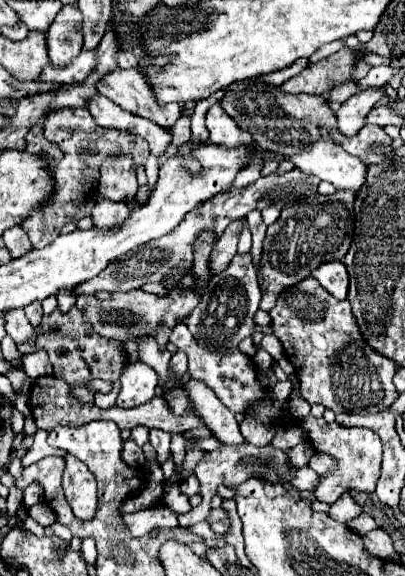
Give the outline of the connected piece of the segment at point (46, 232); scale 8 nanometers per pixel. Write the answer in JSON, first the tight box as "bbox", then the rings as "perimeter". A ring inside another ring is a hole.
{"bbox":[22,107,150,249],"perimeter":[[[64,107],[64,109],[50,111],[44,121],[44,137],[48,141],[58,143],[58,147],[64,151],[64,159],[56,163],[54,167],[56,191],[52,201],[42,211],[34,211],[22,223],[22,229],[30,237],[34,249],[42,249],[48,243],[52,243],[60,235],[60,229],[66,223],[78,221],[92,213],[94,191],[98,185],[98,179],[96,179],[98,167],[102,159],[106,159],[106,155],[120,155],[122,151],[126,151],[134,159],[134,163],[142,163],[150,155],[148,143],[142,141],[138,135],[130,135],[128,131],[122,131],[122,129],[102,129],[98,127],[98,123],[94,123],[94,117],[90,115],[90,111],[82,107],[78,109]]]}

